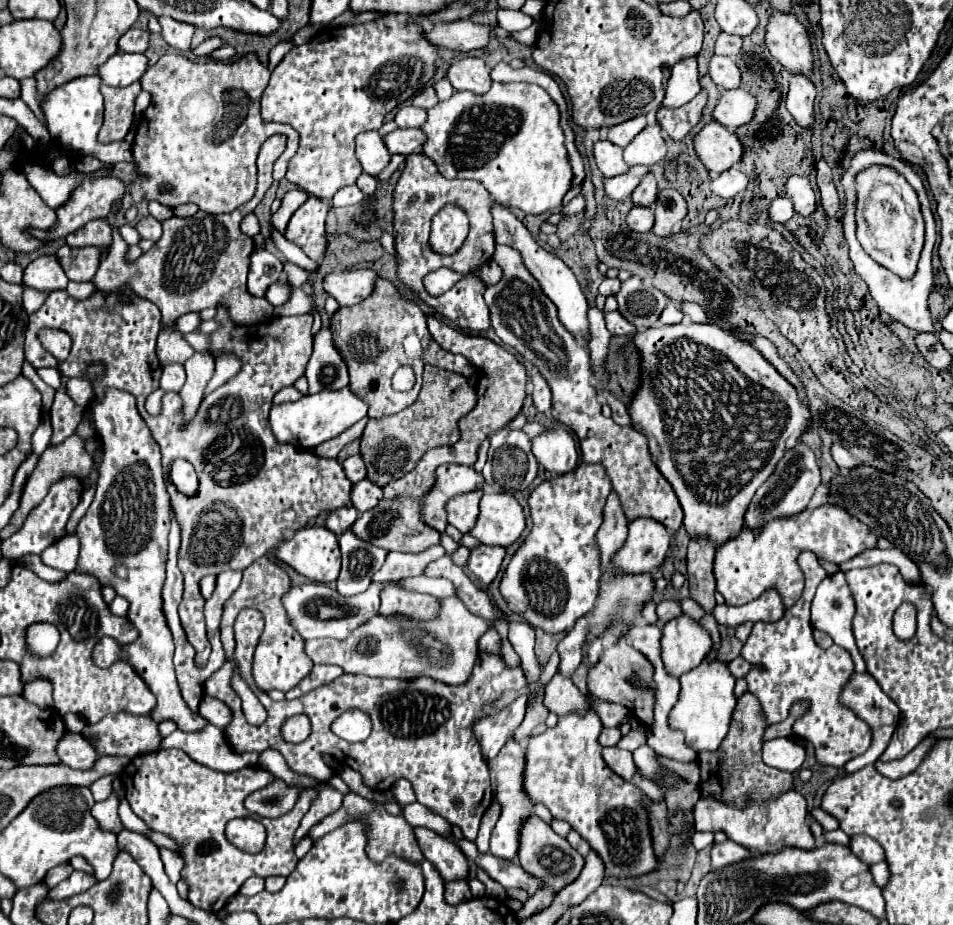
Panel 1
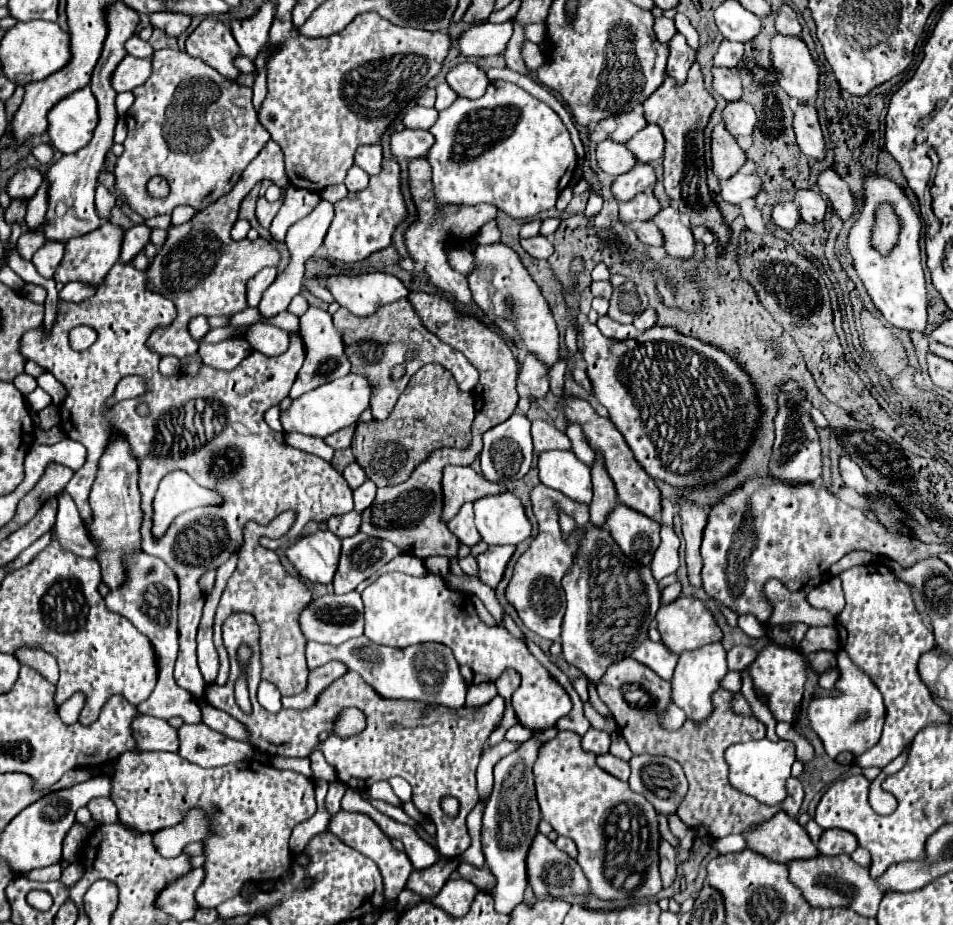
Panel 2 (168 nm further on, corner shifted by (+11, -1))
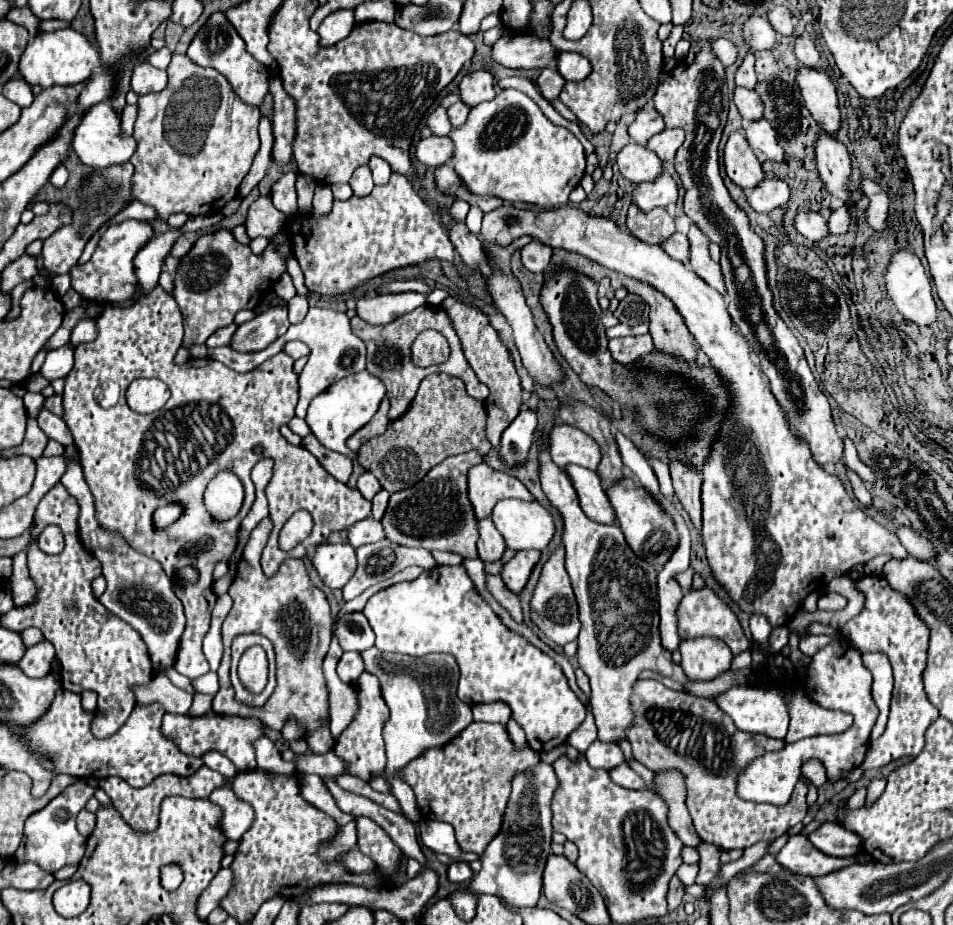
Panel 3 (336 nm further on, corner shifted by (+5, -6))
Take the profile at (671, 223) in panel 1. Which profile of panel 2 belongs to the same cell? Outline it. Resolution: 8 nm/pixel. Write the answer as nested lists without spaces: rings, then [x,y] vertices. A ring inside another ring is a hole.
[[[662,207],[652,219],[664,237],[664,249],[672,257],[688,259],[694,253],[694,237],[690,227],[682,221],[678,209]]]

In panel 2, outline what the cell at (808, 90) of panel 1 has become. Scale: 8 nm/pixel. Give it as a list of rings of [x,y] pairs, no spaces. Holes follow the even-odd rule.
[[[800,103],[794,109],[792,129],[796,133],[798,147],[806,157],[812,157],[814,161],[824,159],[824,137],[822,137],[822,129],[818,123],[818,115],[816,115],[814,105]]]

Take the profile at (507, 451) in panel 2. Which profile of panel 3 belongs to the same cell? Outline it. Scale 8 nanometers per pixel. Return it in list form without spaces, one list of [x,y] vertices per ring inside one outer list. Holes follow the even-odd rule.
[[[524,408],[514,418],[514,422],[508,426],[508,430],[504,430],[500,452],[502,452],[502,460],[508,466],[516,466],[516,464],[526,462],[526,454],[532,446],[536,426],[538,426],[536,412]]]

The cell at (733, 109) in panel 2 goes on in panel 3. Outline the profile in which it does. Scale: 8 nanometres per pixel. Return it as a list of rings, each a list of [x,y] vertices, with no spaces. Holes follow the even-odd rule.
[[[762,120],[762,122],[752,122],[748,128],[746,128],[746,140],[748,144],[754,148],[754,150],[760,150],[762,154],[766,154],[770,160],[776,160],[776,162],[782,162],[784,160],[784,150],[782,146],[778,144],[778,138],[776,138],[776,132],[774,128]]]

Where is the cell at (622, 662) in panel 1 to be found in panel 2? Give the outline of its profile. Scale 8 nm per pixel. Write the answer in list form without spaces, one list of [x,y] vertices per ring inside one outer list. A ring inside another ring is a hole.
[[[626,657],[618,663],[612,663],[606,673],[602,675],[600,683],[596,685],[598,697],[606,703],[610,713],[614,715],[620,735],[626,739],[634,755],[648,753],[648,755],[666,755],[676,759],[690,783],[690,793],[686,793],[684,801],[678,807],[678,817],[688,825],[704,825],[714,839],[726,837],[732,833],[742,833],[750,825],[758,825],[762,821],[768,821],[774,813],[784,809],[790,817],[796,817],[800,805],[802,805],[802,785],[796,777],[792,781],[786,781],[786,799],[778,805],[764,805],[758,799],[738,791],[730,785],[728,779],[728,763],[724,759],[724,751],[734,743],[746,743],[754,739],[766,737],[766,725],[758,721],[752,715],[740,715],[734,713],[732,701],[734,693],[726,689],[718,689],[712,695],[712,703],[716,705],[716,711],[712,711],[712,717],[704,721],[704,725],[694,725],[692,721],[686,721],[682,729],[678,731],[662,731],[662,727],[656,721],[656,715],[666,709],[670,703],[670,683],[660,679],[652,669],[646,665]]]

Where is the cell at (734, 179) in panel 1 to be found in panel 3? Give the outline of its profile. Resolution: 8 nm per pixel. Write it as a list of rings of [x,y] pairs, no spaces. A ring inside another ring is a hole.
[[[764,180],[754,192],[748,194],[748,202],[756,212],[772,212],[776,208],[786,206],[790,200],[790,186],[784,180]]]

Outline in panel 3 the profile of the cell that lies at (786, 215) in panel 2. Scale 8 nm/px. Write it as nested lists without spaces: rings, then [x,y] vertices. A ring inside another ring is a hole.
[[[802,212],[796,216],[796,230],[810,242],[820,242],[828,232],[828,218],[820,212]]]

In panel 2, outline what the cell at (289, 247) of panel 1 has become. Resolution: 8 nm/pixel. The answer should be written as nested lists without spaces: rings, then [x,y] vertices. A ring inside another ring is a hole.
[[[380,271],[360,273],[352,277],[332,275],[324,281],[334,301],[354,315],[372,315],[378,305],[392,303],[410,293],[400,279]]]

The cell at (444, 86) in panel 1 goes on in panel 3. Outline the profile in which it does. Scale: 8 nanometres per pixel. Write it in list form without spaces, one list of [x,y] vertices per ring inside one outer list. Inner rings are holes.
[[[456,102],[448,108],[448,116],[450,116],[450,122],[454,128],[460,128],[462,124],[466,124],[466,118],[468,118],[468,112],[470,112],[470,106],[466,106],[464,102]]]

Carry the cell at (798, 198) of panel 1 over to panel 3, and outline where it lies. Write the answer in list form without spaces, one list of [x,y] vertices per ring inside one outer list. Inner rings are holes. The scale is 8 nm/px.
[[[842,206],[842,208],[834,210],[830,216],[830,232],[832,234],[846,234],[848,228],[850,228],[850,214],[848,214],[848,208]]]

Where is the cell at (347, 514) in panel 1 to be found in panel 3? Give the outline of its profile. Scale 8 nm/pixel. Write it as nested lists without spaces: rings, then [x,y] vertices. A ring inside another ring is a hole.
[[[372,516],[366,518],[366,520],[362,520],[362,522],[358,522],[358,524],[354,524],[354,526],[348,530],[348,542],[350,542],[354,548],[358,548],[358,546],[362,546],[362,544],[378,542],[378,540],[382,540],[382,538],[386,538],[384,526],[382,526],[382,522],[374,520]]]

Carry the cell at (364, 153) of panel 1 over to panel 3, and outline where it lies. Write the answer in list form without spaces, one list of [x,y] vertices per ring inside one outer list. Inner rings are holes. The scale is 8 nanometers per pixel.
[[[374,156],[374,158],[370,158],[368,166],[370,166],[372,174],[374,174],[374,182],[376,182],[376,184],[386,184],[386,182],[390,180],[392,170],[390,170],[390,164],[388,164],[386,160]]]

